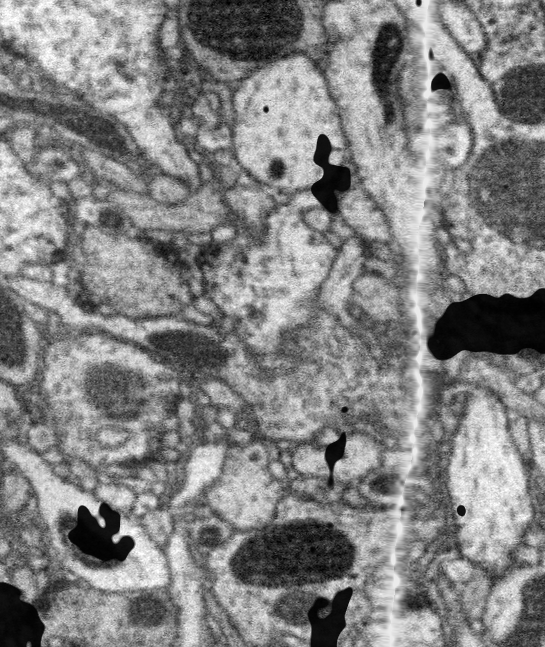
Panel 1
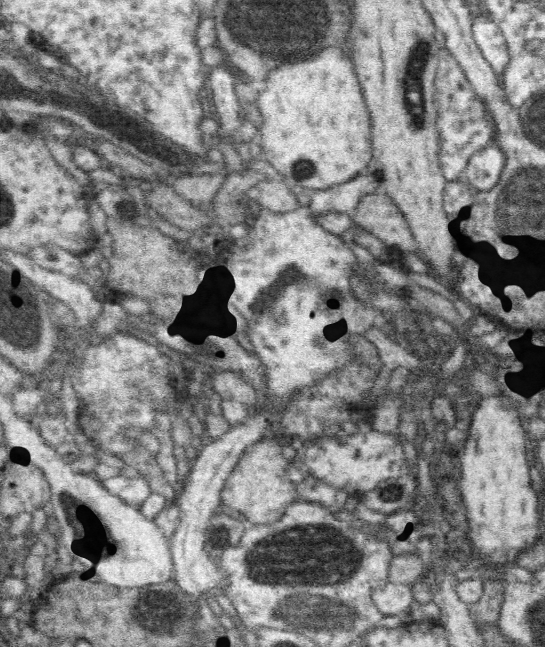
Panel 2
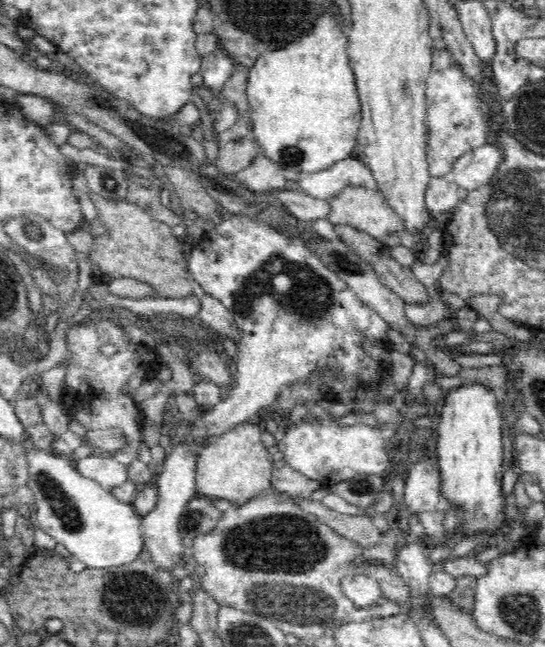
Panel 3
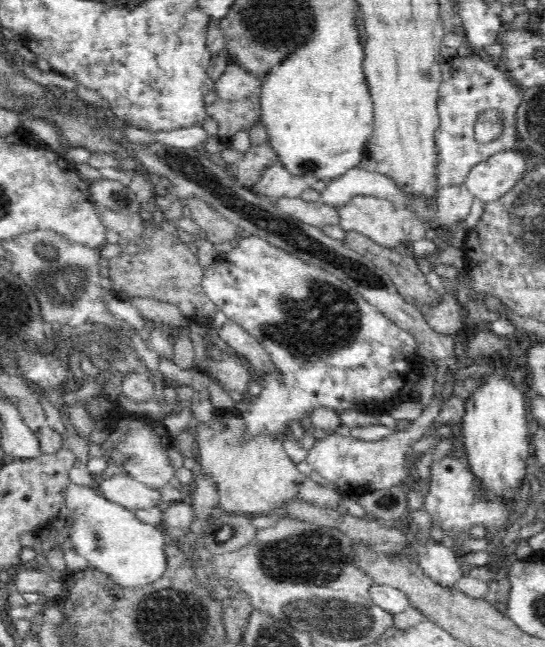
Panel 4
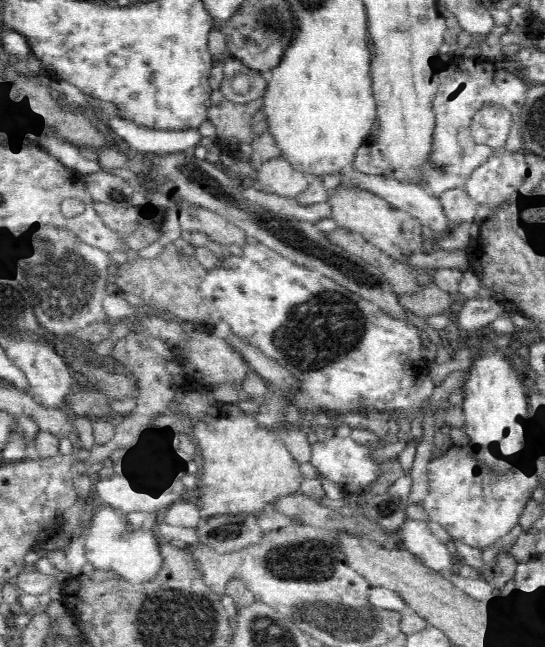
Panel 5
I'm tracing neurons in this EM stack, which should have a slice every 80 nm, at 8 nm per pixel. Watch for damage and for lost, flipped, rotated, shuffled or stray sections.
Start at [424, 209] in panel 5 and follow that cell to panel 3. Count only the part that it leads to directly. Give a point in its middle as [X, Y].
[326, 185]

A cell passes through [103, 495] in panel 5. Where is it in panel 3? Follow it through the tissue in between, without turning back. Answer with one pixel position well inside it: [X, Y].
[111, 474]

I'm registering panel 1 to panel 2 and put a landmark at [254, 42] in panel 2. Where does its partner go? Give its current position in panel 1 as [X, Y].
[224, 43]

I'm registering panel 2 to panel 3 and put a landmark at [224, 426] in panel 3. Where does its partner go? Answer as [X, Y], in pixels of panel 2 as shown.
[248, 441]

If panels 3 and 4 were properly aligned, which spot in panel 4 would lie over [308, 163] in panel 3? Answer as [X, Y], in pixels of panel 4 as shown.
[322, 175]

